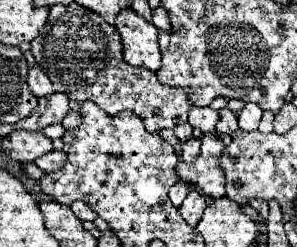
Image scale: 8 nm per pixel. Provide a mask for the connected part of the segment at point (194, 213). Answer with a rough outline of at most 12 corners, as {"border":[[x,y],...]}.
{"border":[[189,184],[189,194],[181,204],[183,220],[191,228],[201,220],[205,196]]}

